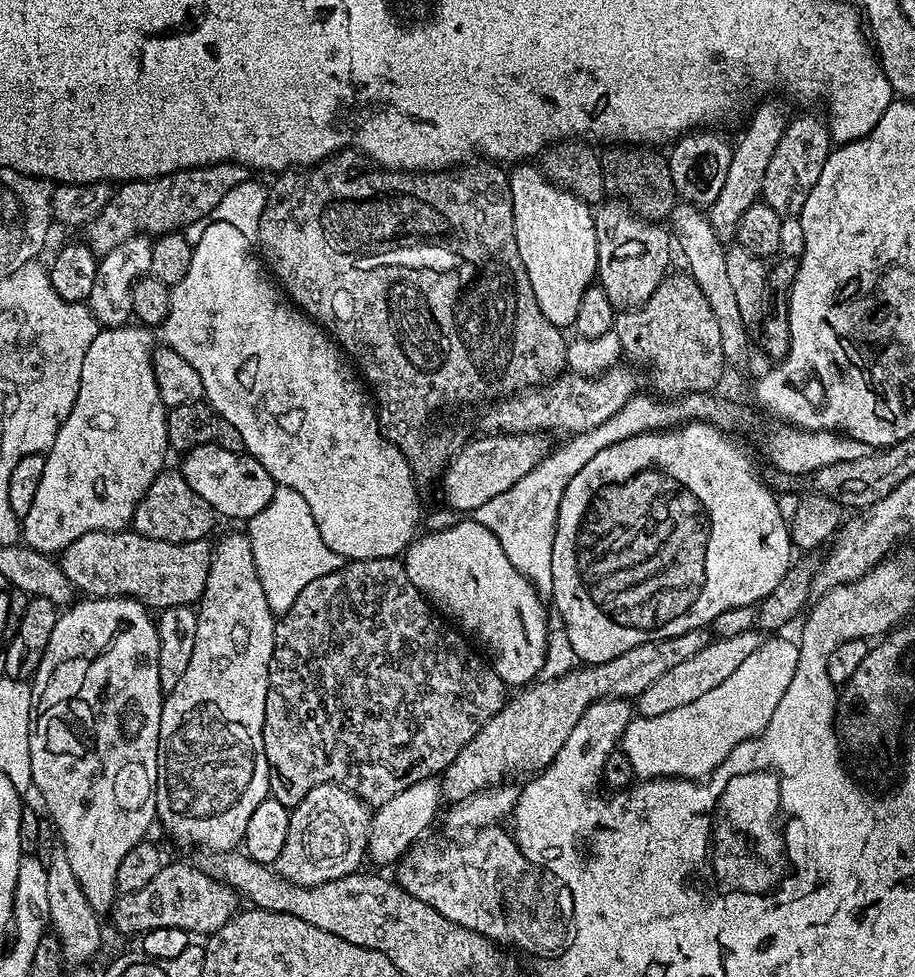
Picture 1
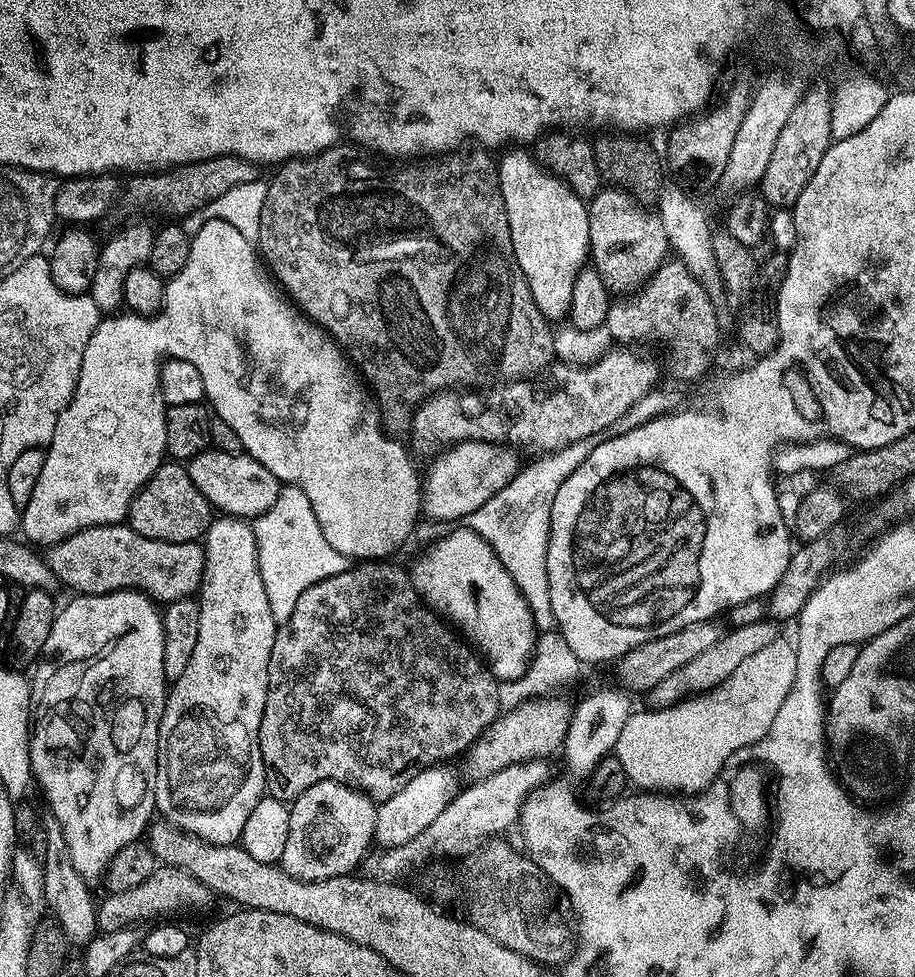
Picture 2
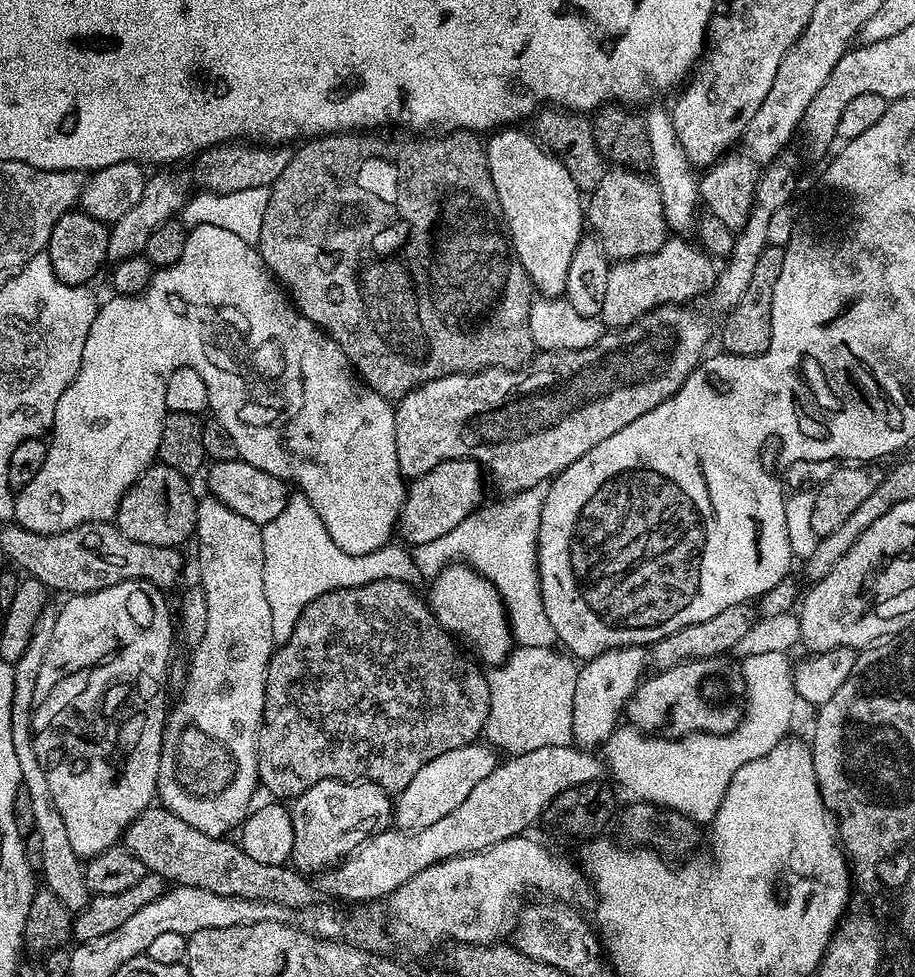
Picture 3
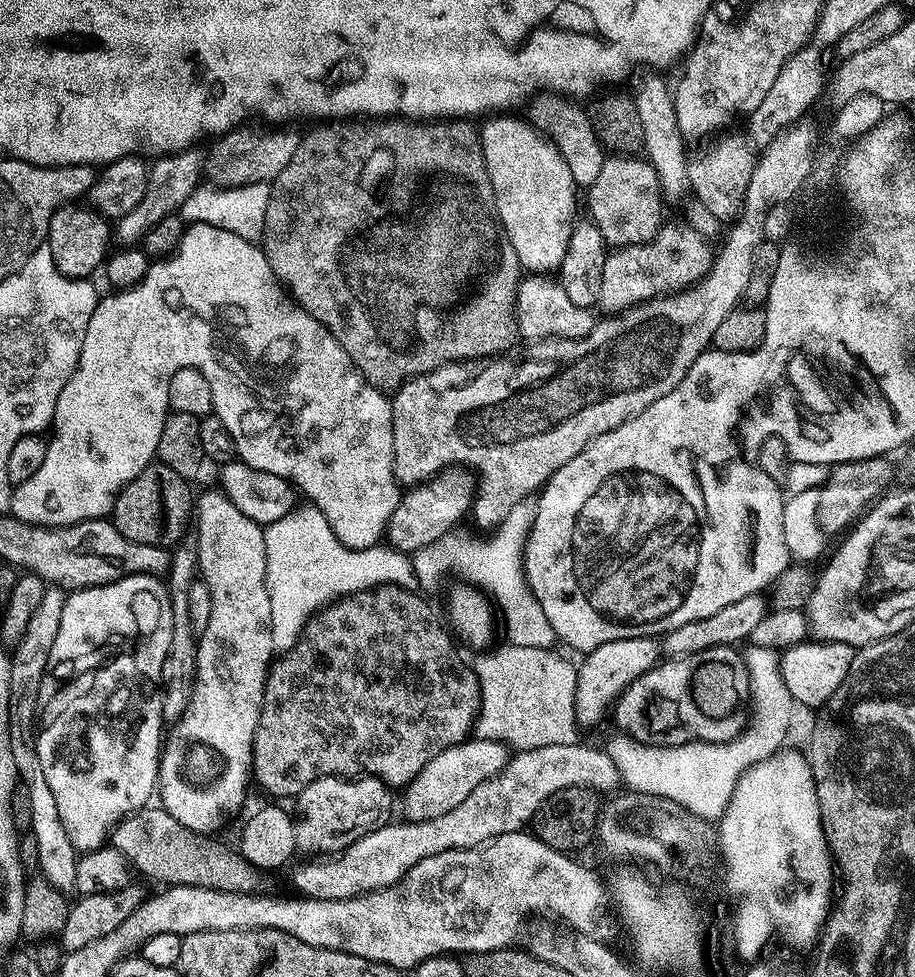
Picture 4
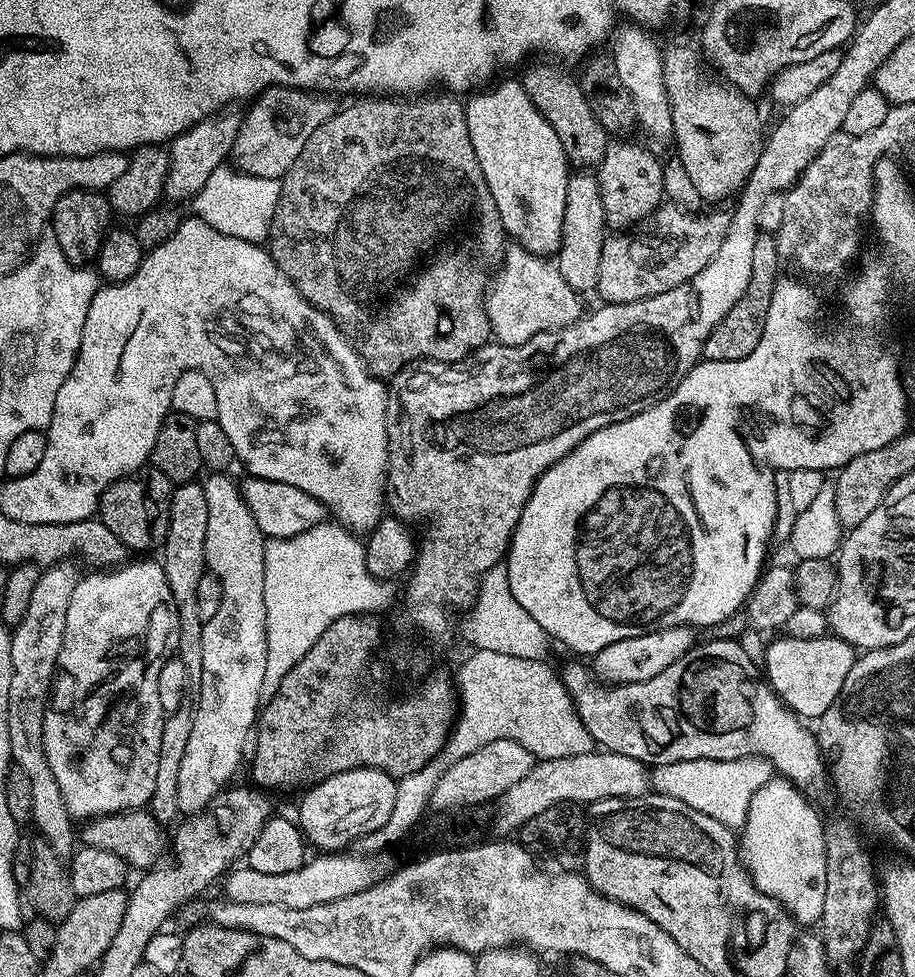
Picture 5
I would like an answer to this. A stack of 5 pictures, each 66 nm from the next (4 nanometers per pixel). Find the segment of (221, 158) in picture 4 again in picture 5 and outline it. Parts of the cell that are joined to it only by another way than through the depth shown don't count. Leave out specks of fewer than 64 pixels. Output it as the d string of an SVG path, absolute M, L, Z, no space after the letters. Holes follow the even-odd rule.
M273 86L261 92L251 101L252 109L243 113L240 133L232 146L231 163L247 176L280 180L294 166L294 158L302 154L310 134L338 111L338 104L332 100L335 99L331 95L317 95L302 88Z

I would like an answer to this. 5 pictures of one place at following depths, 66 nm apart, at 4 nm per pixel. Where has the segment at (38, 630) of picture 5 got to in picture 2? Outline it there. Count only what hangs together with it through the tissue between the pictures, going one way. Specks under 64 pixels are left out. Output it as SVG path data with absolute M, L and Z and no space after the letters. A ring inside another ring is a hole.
M51 814L45 815L42 820L42 840L44 836L44 902L50 909L51 915L66 930L66 938L73 945L86 946L97 935L96 906L92 900L89 881L74 870L74 861L70 859L70 849L66 846L66 838L62 838L62 826Z

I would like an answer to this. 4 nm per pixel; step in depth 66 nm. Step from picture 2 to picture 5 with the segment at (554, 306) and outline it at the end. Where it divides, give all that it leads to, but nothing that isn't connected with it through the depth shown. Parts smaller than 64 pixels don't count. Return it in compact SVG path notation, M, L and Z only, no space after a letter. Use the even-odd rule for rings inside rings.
M516 79L495 84L487 90L477 91L471 97L473 100L464 104L470 142L474 142L478 166L482 166L482 174L486 178L486 186L490 186L490 194L494 194L494 206L498 206L505 233L526 251L548 258L559 252L562 242L570 161L562 150L562 142L558 142L558 134L554 134L550 127L550 122L546 122L534 102L530 102L530 94L524 89L523 83Z

